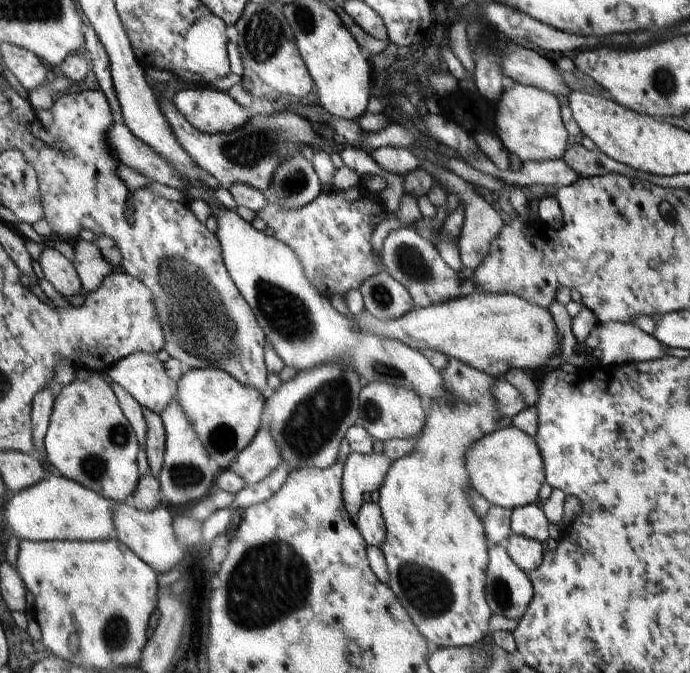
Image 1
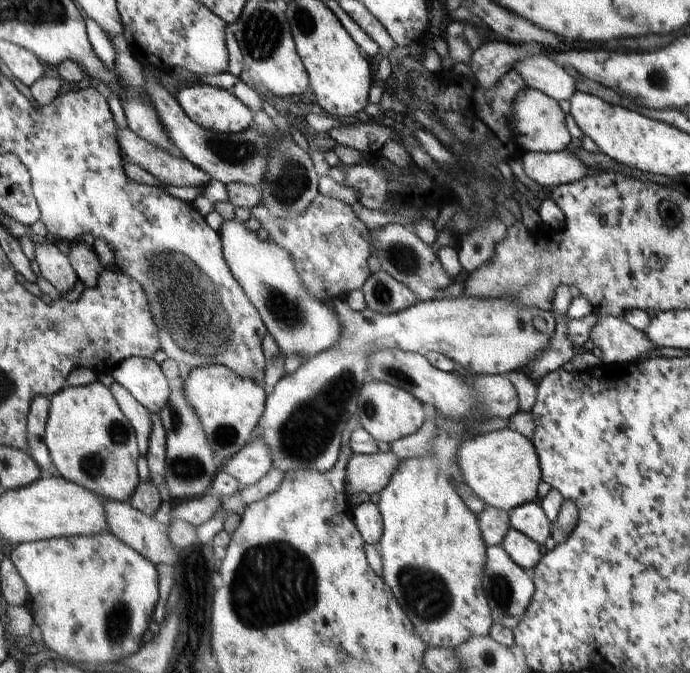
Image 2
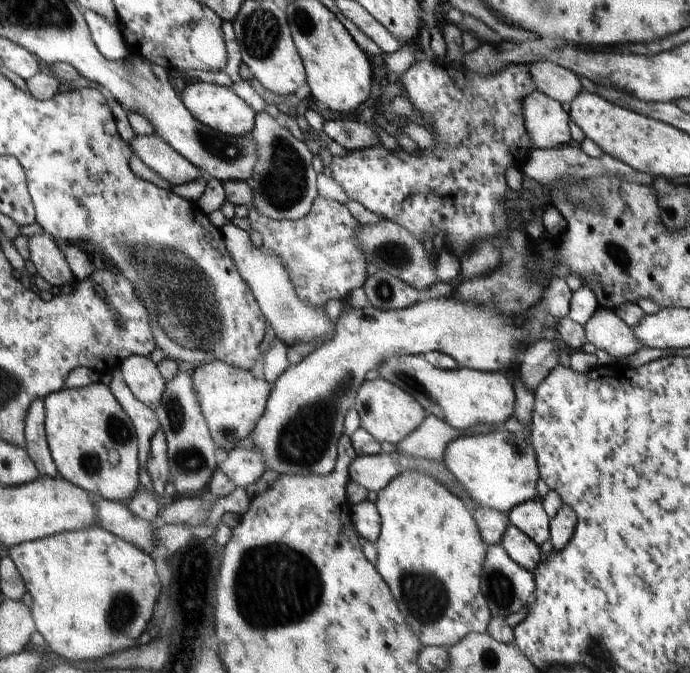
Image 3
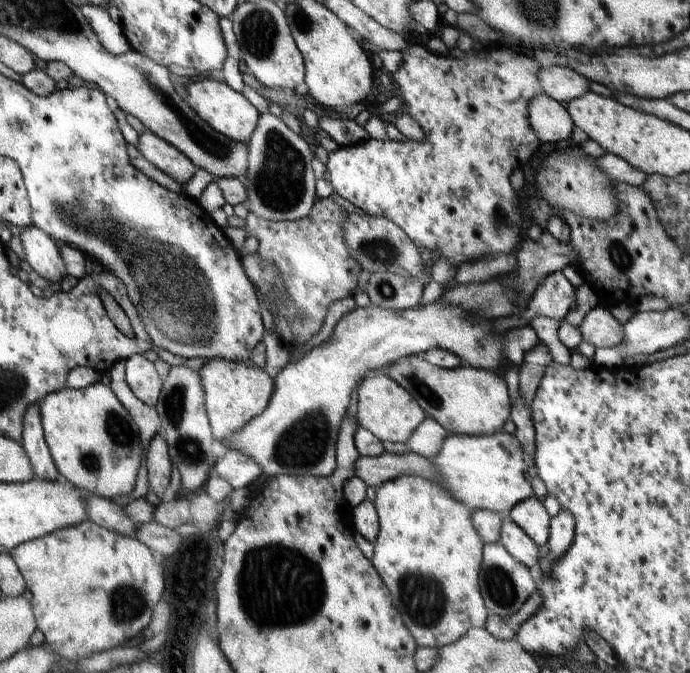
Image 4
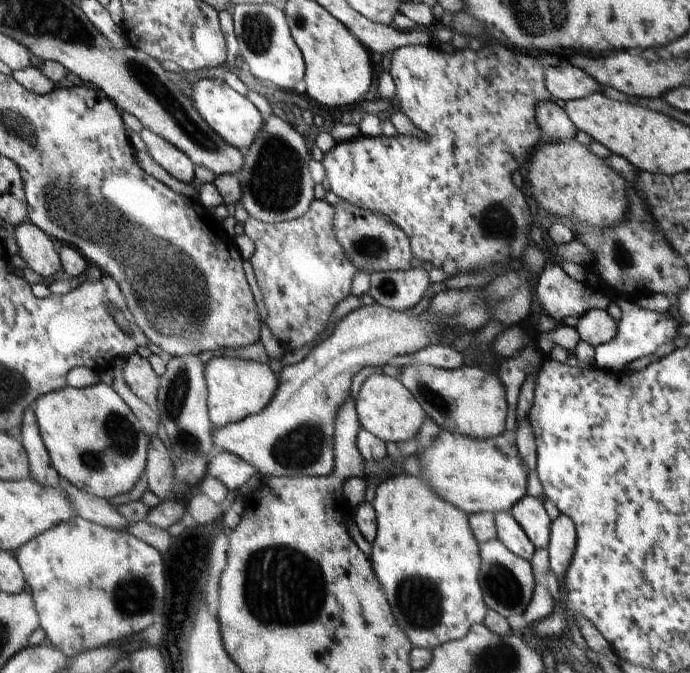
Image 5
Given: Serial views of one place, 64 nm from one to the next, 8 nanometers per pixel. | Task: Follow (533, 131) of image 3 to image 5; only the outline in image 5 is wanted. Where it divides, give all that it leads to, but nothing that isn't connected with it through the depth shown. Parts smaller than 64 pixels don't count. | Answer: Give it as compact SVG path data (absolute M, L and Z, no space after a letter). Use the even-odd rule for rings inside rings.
M540 101L536 103L535 121L541 130L542 137L561 142L574 139L578 132L574 123L568 118L566 111L555 101Z

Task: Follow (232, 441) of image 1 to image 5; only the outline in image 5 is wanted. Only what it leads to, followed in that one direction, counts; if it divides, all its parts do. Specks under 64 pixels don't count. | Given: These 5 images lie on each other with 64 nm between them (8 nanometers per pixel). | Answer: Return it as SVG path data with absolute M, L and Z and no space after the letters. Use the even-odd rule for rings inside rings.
M229 354L212 358L204 368L204 376L208 386L208 417L213 428L222 428L259 414L268 407L280 384L279 376L268 363L241 360Z

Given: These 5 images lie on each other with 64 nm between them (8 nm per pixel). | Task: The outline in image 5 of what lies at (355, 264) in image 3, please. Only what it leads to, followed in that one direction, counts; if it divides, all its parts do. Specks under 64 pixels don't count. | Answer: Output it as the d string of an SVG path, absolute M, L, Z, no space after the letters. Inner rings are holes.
M313 199L308 212L301 218L272 224L249 217L242 223L244 233L254 241L256 246L249 261L268 312L265 324L272 332L272 336L288 351L295 351L306 345L315 345L325 335L328 324L331 324L329 319L336 306L351 295L352 278L357 270L344 256L334 236L332 220L334 220L332 205L324 199Z

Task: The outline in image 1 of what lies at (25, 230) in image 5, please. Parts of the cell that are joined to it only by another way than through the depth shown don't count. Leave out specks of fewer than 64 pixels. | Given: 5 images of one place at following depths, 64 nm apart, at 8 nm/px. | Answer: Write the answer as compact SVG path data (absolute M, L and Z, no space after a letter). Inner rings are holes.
M46 247L39 259L45 279L64 297L82 294L83 286L73 263L58 250Z

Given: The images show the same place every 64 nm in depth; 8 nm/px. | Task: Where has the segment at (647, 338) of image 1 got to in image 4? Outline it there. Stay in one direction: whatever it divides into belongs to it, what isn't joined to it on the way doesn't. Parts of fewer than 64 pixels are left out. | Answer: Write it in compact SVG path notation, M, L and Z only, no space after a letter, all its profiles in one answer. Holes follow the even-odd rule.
M600 303L587 314L579 329L583 341L596 349L616 348L625 342L623 324L610 313L608 307Z

